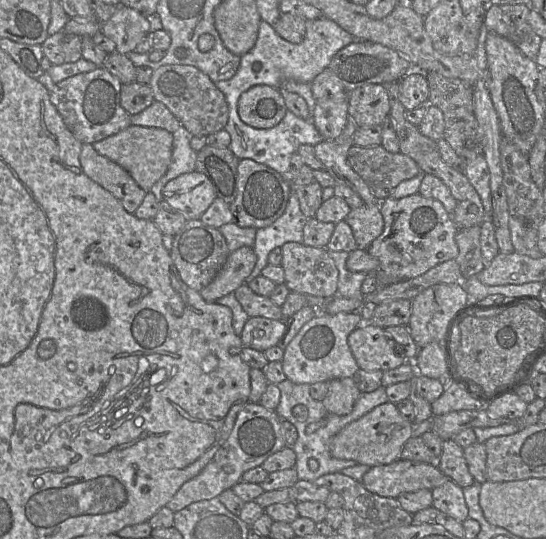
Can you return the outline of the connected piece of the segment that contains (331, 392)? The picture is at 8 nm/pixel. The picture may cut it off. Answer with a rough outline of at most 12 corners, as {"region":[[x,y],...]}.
{"region":[[352,378],[310,385],[328,414],[349,414],[360,395]]}

